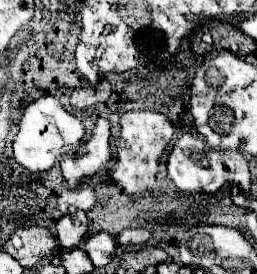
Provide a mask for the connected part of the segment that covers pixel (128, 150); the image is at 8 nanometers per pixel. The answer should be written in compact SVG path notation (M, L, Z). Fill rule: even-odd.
M128 111L126 115L122 115L120 135L116 137L114 165L110 167L112 179L122 183L128 193L142 193L152 189L158 173L160 155L166 151L174 133L176 129L170 123L170 119L166 119L156 111ZM134 117L148 117L148 119L134 119Z

